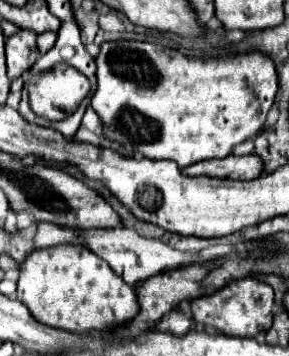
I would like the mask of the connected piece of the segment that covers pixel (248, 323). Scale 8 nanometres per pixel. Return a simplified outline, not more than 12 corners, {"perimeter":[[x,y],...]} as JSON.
{"perimeter":[[235,279],[191,299],[195,323],[255,337],[273,323],[273,289]]}

